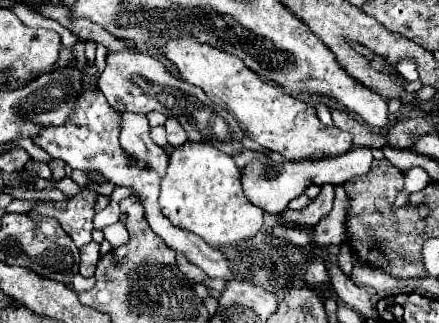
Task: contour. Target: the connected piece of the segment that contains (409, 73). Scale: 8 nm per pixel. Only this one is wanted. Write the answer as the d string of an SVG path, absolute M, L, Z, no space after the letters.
M403 58L397 62L397 72L407 80L407 82L415 82L419 80L419 72L417 72L417 66L415 66L415 60L413 58Z

